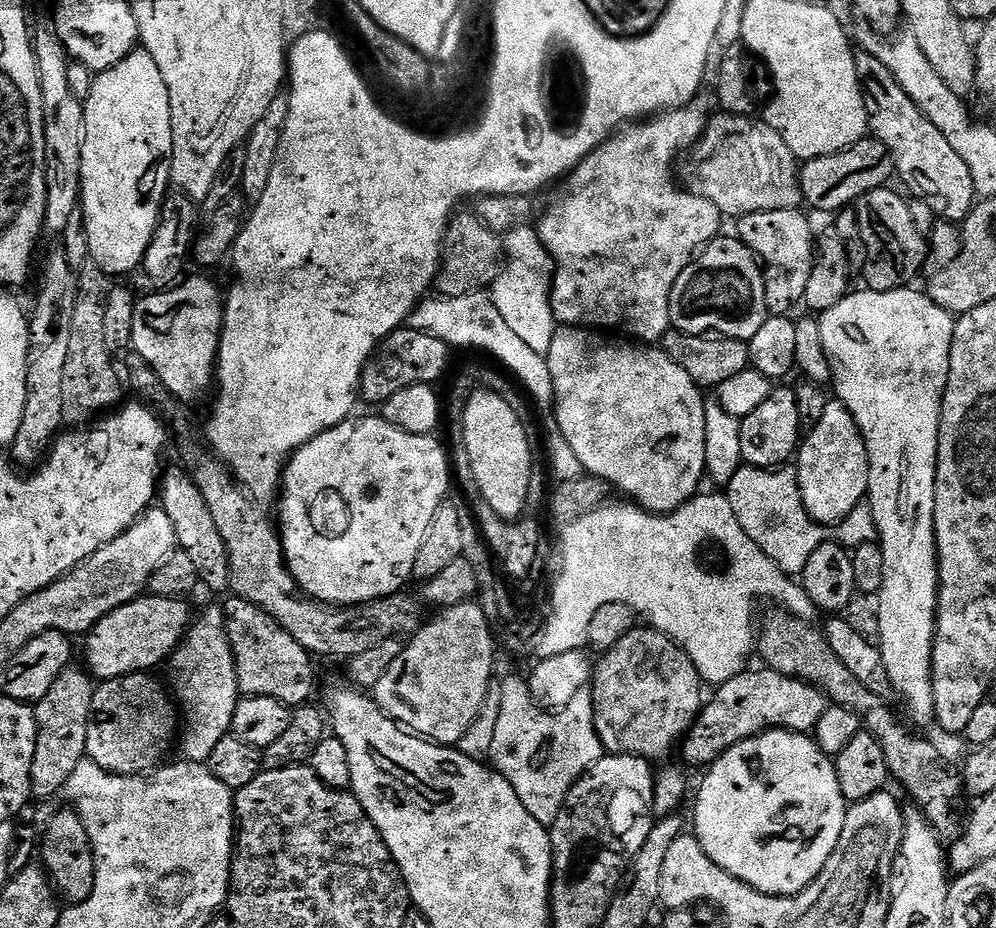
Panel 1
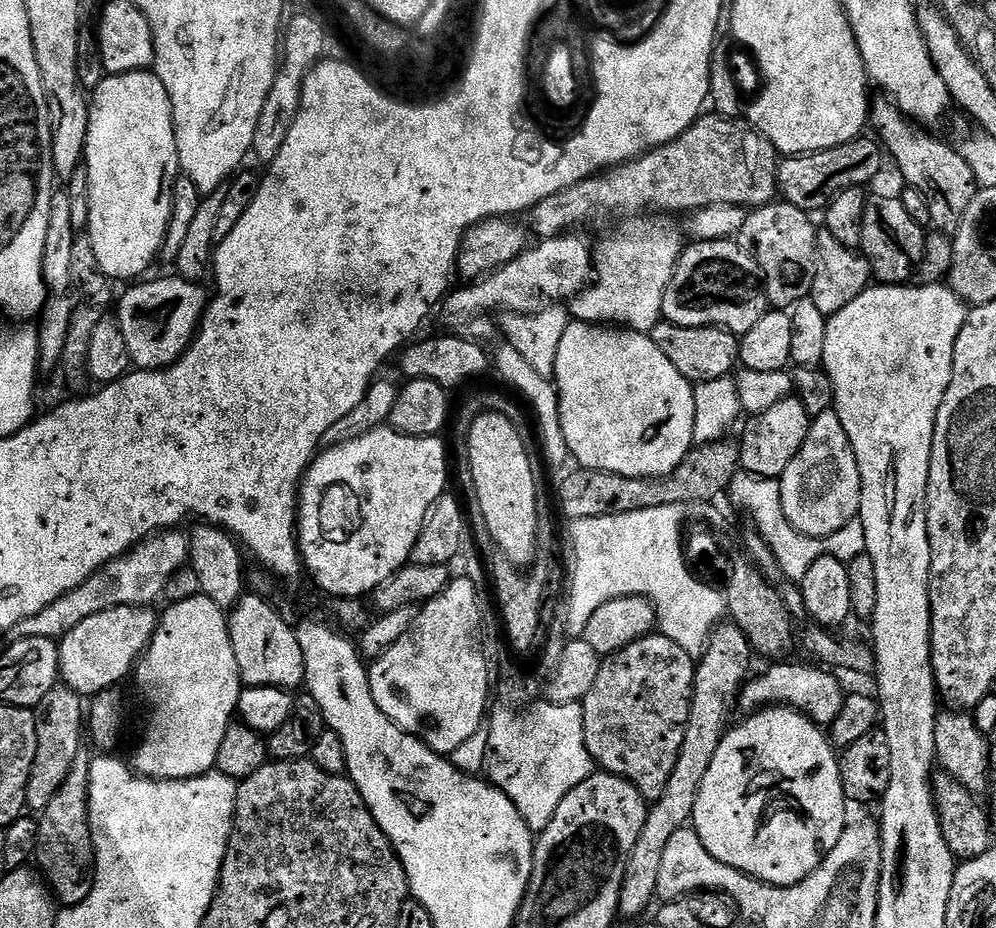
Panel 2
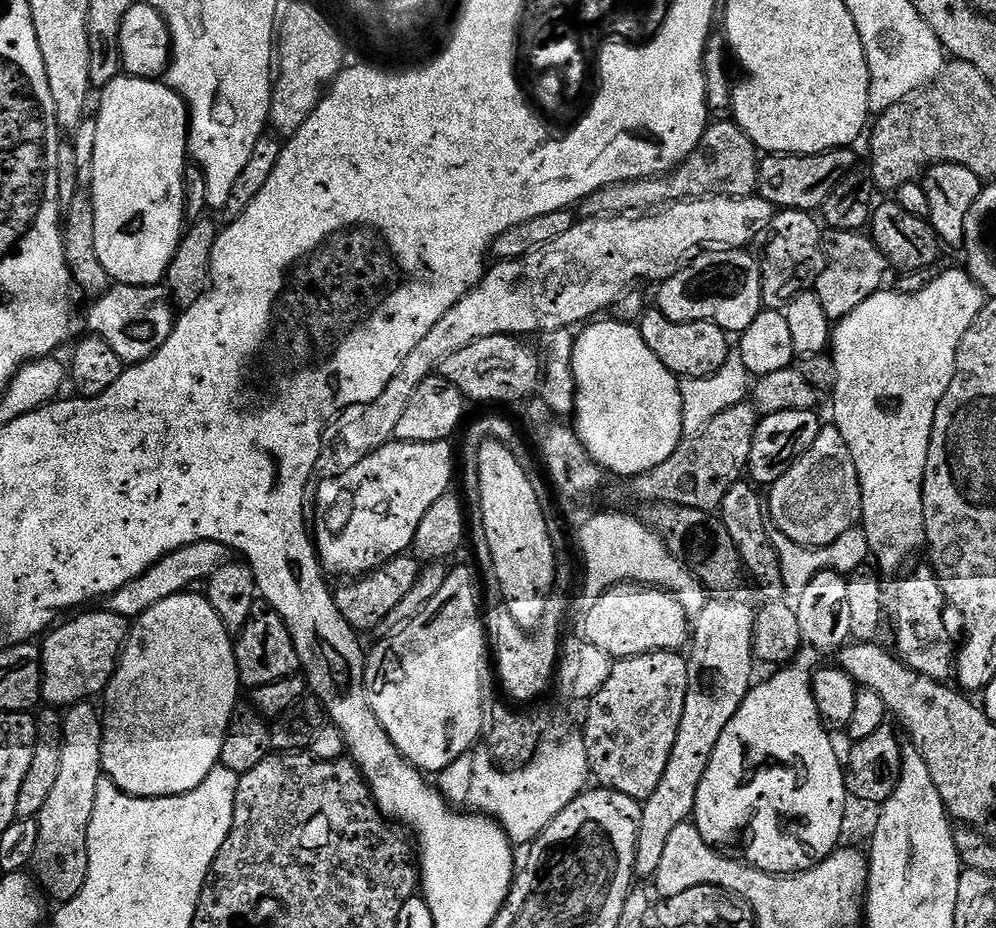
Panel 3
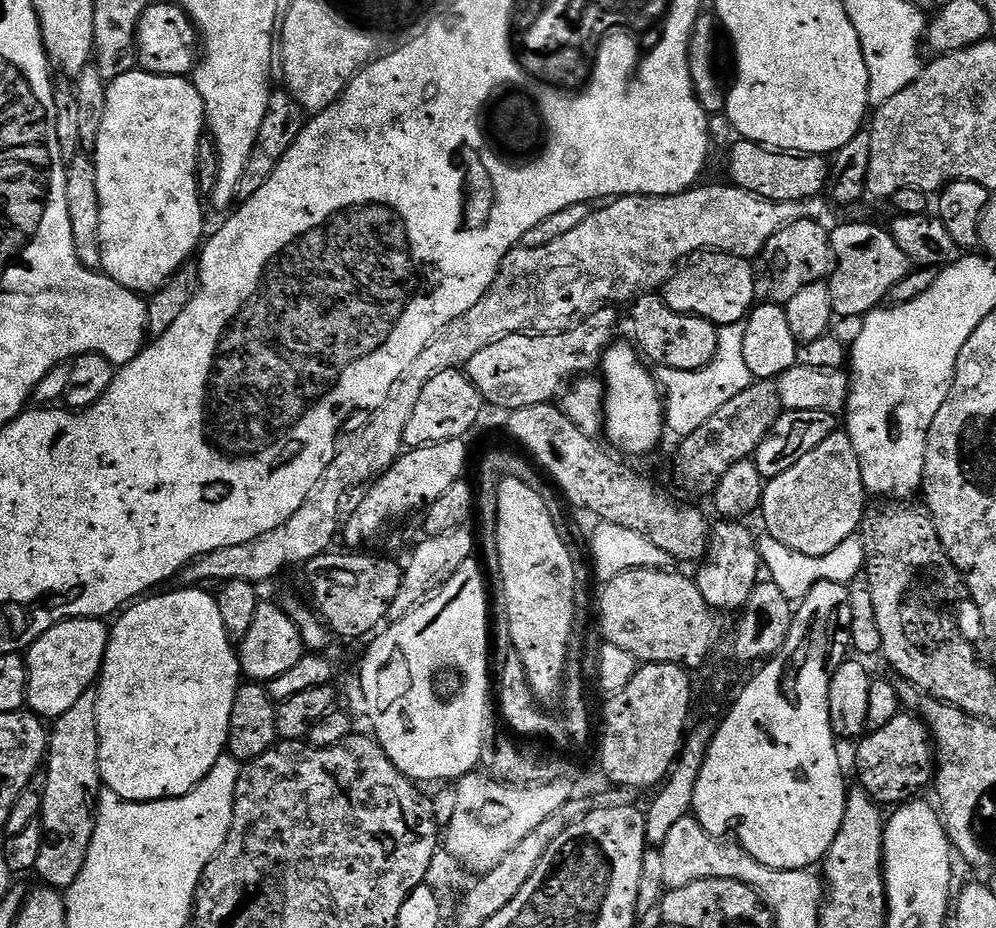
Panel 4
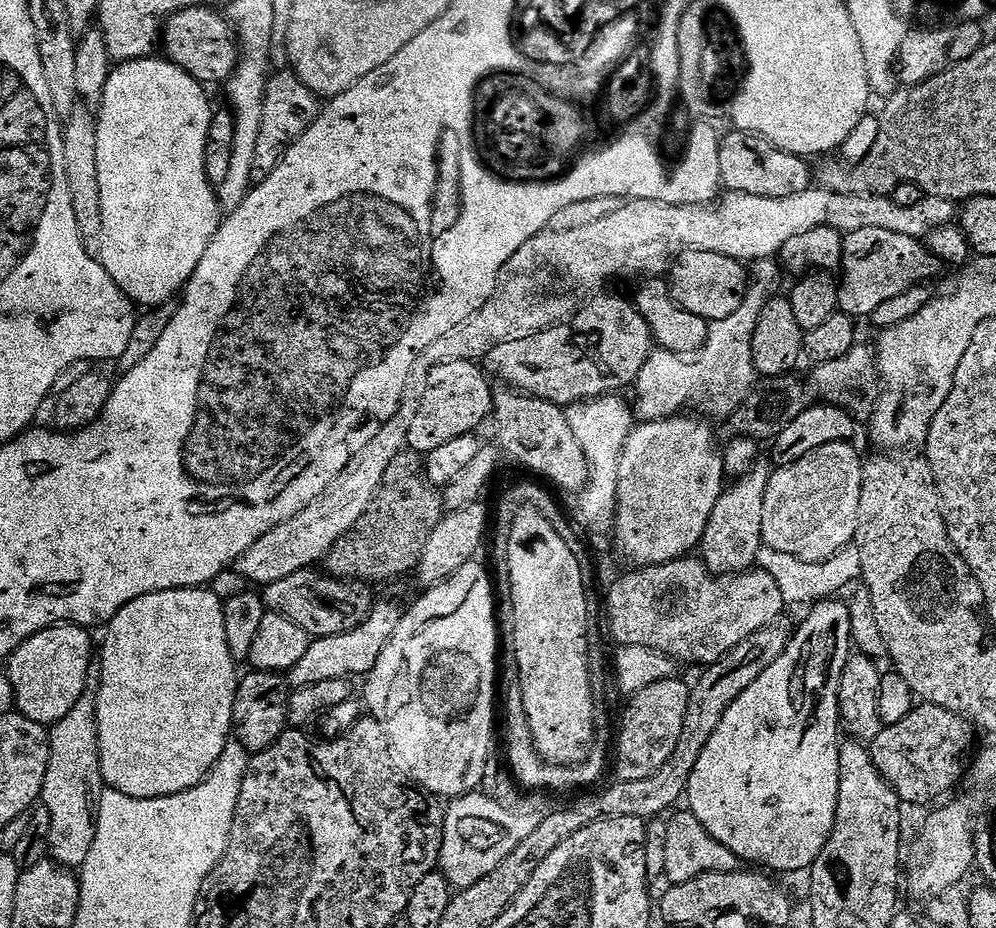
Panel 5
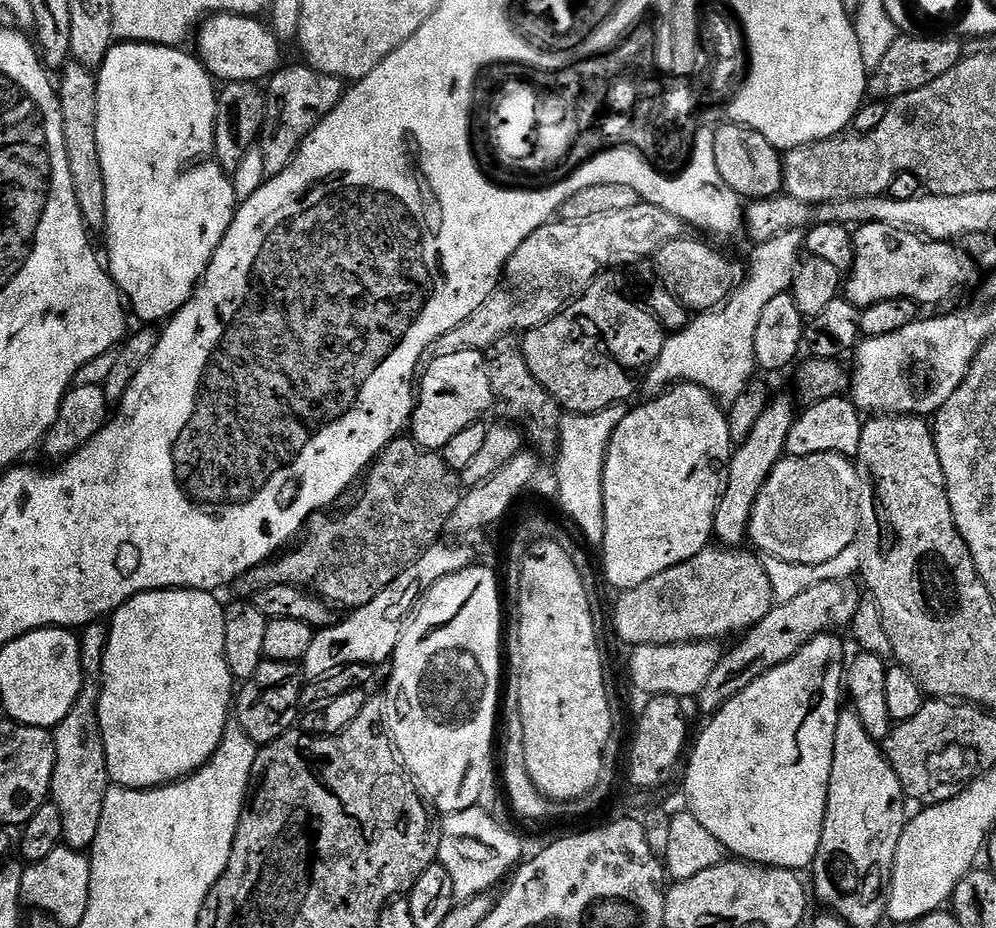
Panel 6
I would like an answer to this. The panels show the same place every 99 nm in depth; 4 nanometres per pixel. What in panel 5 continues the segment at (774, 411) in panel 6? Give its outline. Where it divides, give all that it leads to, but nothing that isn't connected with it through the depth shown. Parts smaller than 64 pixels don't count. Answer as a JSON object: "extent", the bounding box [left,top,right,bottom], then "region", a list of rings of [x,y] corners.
{"extent":[702,462,770,574],"region":[[[757,462],[745,476],[733,479],[725,487],[724,492],[718,498],[714,510],[710,514],[710,522],[706,522],[706,530],[702,541],[702,559],[712,574],[739,574],[747,572],[757,563],[762,547],[762,502],[766,498],[766,486],[770,468],[767,463]]]}

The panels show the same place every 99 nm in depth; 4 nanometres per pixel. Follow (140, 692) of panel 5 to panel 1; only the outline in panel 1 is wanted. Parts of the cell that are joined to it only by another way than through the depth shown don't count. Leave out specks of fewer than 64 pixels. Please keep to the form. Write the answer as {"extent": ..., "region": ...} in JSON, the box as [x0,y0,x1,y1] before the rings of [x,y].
{"extent":[167,607,238,762],"region":[[[223,607],[208,608],[197,620],[195,617],[191,621],[183,640],[180,641],[180,645],[167,661],[167,668],[169,674],[172,675],[170,688],[175,699],[182,705],[182,720],[186,728],[188,724],[188,733],[185,736],[183,733],[182,736],[182,744],[184,740],[183,759],[188,762],[207,762],[210,753],[214,751],[214,746],[218,746],[218,742],[222,742],[222,738],[232,731],[232,719],[234,718],[234,710],[238,699],[236,663],[232,657],[232,647],[228,641]]]}

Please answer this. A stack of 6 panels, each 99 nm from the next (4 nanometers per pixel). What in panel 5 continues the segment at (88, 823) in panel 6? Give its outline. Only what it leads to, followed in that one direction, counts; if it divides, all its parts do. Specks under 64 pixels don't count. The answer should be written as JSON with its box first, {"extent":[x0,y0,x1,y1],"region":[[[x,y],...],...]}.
{"extent":[40,695,102,870],"region":[[[95,695],[81,696],[66,718],[51,725],[48,745],[50,762],[40,791],[43,807],[50,810],[48,856],[61,868],[79,870],[94,844],[98,797],[102,791]]]}

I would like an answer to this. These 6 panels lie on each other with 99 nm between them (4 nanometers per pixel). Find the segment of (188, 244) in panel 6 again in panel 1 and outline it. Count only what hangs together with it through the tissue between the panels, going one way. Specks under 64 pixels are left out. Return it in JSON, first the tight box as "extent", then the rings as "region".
{"extent":[80,46,172,276],"region":[[[138,46],[118,66],[99,73],[84,106],[84,141],[82,142],[82,174],[80,204],[84,209],[89,257],[108,276],[124,276],[141,267],[151,244],[164,197],[170,191],[172,178],[172,115],[170,90],[162,82],[162,74],[154,58]]]}

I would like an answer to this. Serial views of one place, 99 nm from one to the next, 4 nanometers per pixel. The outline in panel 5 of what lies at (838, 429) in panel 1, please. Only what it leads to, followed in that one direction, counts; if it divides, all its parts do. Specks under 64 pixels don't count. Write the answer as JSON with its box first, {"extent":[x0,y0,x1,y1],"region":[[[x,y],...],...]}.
{"extent":[762,443,864,564],"region":[[[851,443],[822,446],[806,458],[785,468],[776,468],[768,477],[766,498],[762,502],[762,544],[782,554],[790,554],[807,564],[818,564],[829,560],[843,548],[849,547],[856,539],[860,491],[864,481],[862,456],[852,449]]]}

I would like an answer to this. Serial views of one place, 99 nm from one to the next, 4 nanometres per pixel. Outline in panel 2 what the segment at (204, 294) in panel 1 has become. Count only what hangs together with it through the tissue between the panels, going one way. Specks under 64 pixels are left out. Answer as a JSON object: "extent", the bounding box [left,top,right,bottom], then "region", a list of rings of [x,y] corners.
{"extent":[114,274,206,370],"region":[[[172,274],[169,280],[148,280],[137,283],[120,300],[114,311],[120,322],[126,350],[130,350],[133,365],[140,370],[169,368],[192,345],[192,337],[204,318],[206,296],[199,283]]]}

